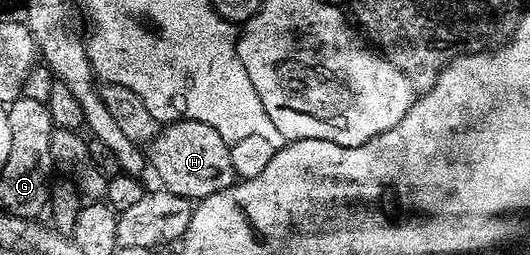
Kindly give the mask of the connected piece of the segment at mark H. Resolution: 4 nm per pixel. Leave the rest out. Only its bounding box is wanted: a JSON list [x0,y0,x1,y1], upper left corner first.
[147,120,238,202]

